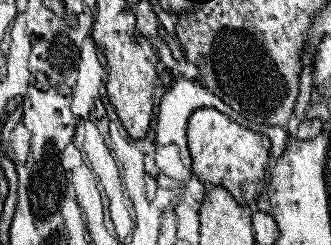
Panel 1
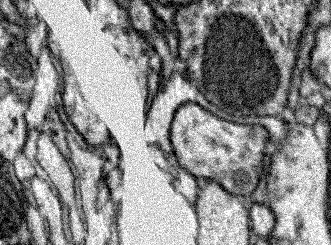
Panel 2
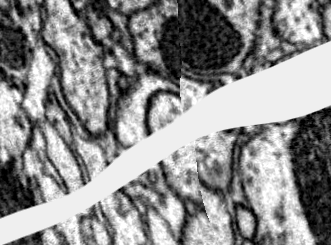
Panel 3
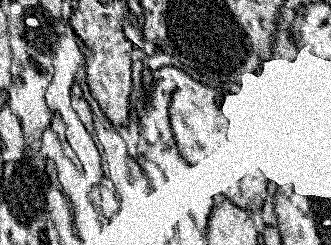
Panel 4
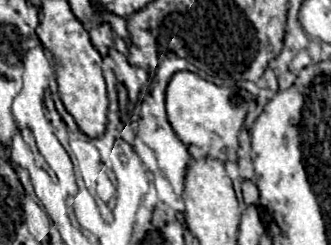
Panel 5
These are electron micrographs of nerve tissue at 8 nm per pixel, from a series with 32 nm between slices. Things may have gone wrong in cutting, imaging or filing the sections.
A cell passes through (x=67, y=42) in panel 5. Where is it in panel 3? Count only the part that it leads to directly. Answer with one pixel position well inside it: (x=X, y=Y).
(x=81, y=58)

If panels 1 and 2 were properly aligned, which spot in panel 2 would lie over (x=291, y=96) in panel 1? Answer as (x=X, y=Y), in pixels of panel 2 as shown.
(x=280, y=85)

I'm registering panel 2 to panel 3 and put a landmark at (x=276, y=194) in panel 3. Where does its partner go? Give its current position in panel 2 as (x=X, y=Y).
(x=300, y=200)

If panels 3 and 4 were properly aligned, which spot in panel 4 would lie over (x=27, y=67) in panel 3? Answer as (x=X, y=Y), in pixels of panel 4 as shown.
(x=55, y=55)

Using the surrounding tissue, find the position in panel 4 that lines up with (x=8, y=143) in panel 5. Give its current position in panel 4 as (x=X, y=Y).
(x=36, y=133)

